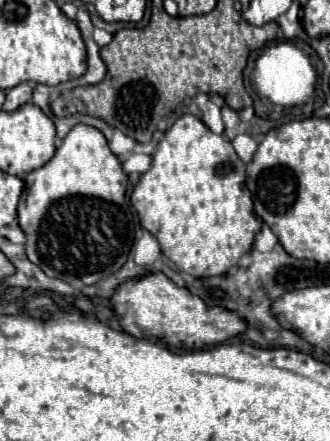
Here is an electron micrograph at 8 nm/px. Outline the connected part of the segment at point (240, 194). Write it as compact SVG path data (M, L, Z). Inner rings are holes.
M183 115L159 141L151 167L141 175L131 193L131 205L139 215L139 223L157 241L163 255L173 261L177 271L193 277L223 275L239 265L239 259L253 247L253 237L261 231L263 221L253 213L253 203L245 187L245 163L235 155L225 135L213 133L199 117Z

